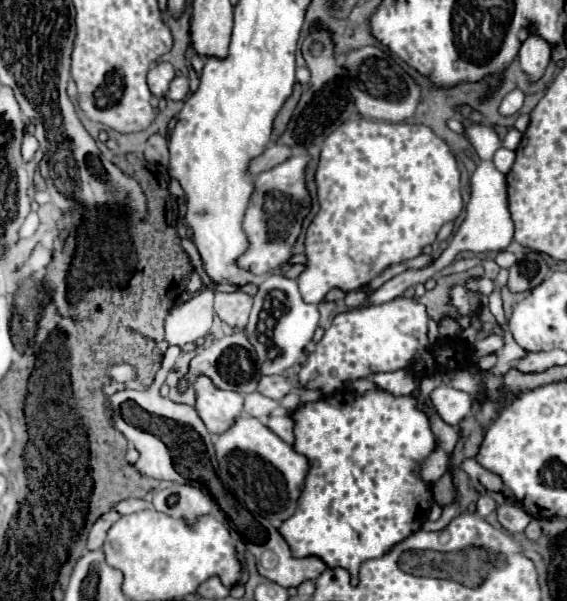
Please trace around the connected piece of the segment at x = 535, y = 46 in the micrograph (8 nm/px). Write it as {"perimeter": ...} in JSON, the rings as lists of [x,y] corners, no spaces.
{"perimeter":[[[535,25],[529,27],[529,37],[523,41],[519,49],[519,63],[521,69],[531,77],[531,81],[539,79],[545,67],[551,61],[551,47],[549,43],[535,33]]]}

